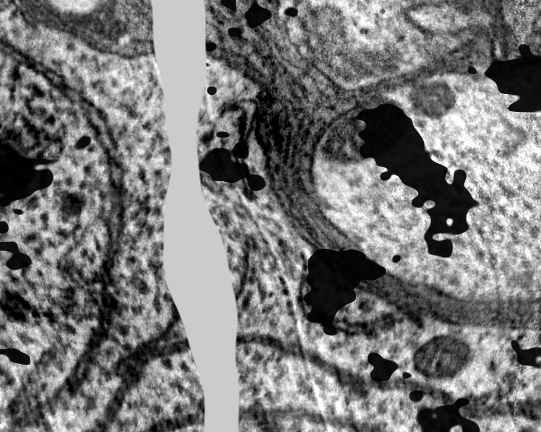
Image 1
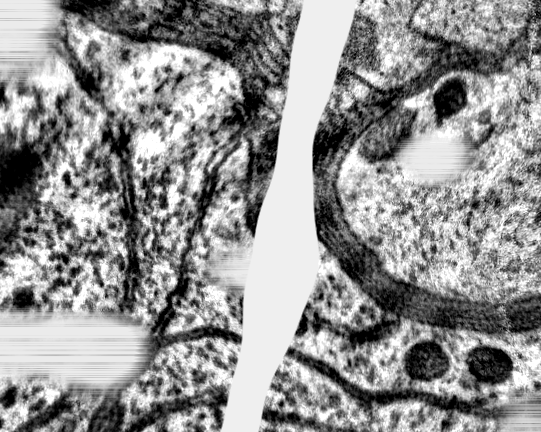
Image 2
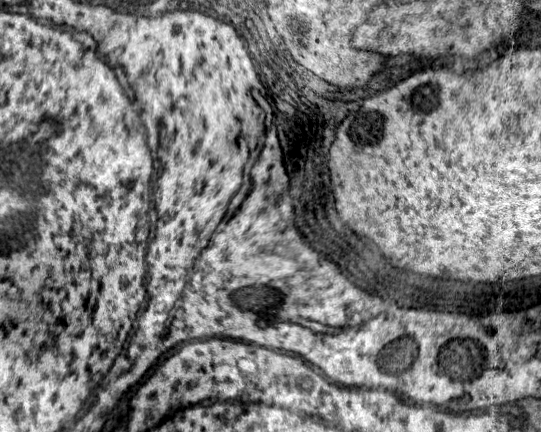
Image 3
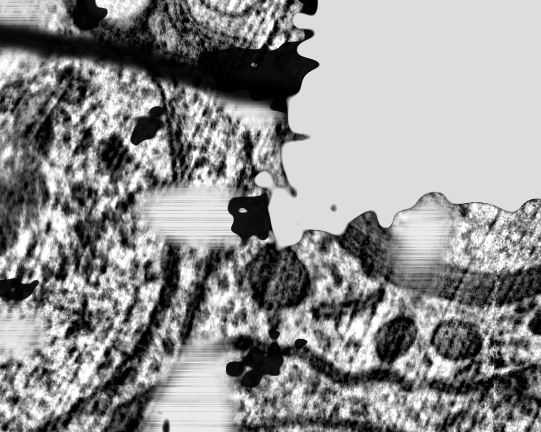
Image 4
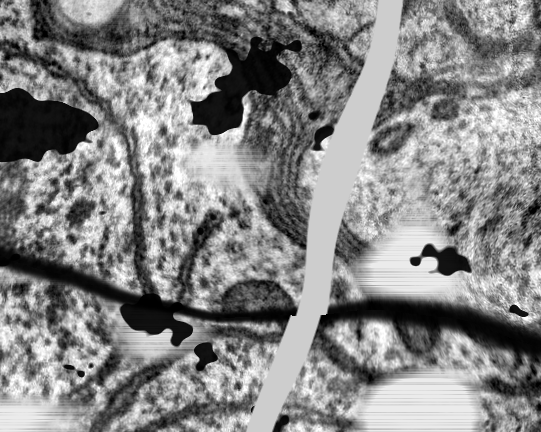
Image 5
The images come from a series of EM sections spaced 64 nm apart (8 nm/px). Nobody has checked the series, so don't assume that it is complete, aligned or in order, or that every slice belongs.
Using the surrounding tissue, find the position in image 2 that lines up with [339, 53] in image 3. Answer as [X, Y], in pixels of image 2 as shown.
[393, 47]

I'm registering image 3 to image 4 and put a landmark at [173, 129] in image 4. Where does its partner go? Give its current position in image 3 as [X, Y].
[162, 173]

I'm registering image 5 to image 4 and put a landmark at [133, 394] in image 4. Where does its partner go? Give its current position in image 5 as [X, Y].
[119, 376]

